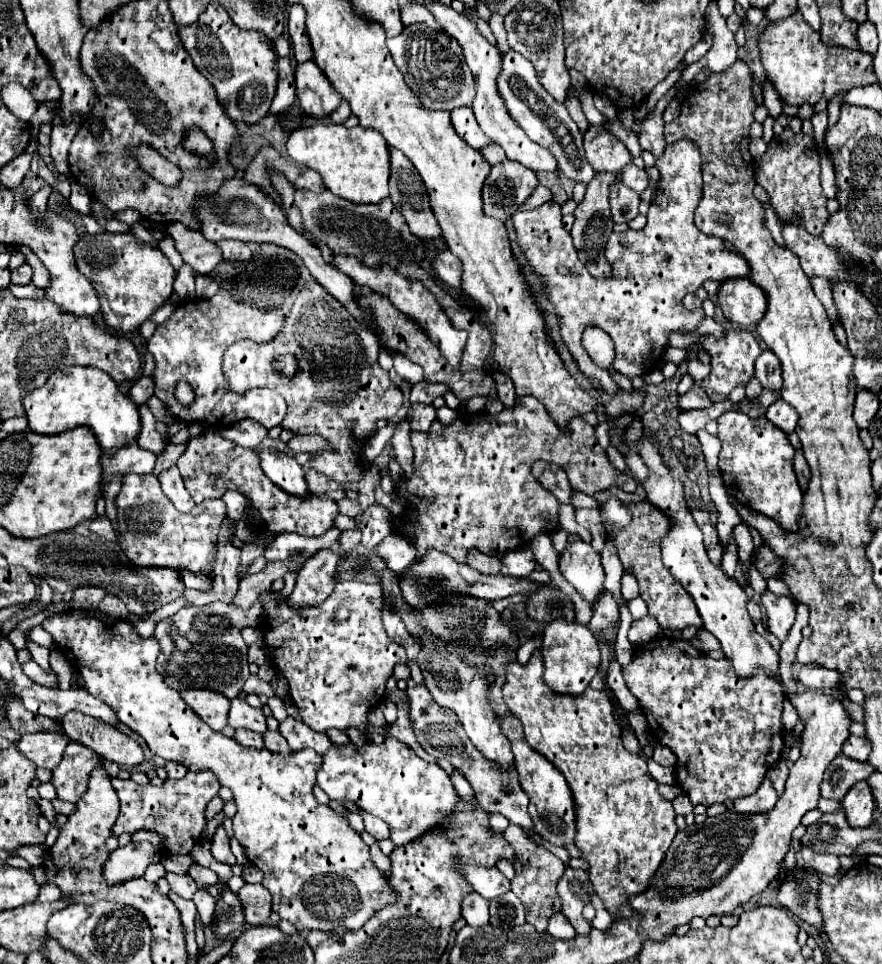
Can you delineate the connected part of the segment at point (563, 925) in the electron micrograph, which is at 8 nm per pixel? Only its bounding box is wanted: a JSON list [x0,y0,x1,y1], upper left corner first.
[548,912,576,940]

